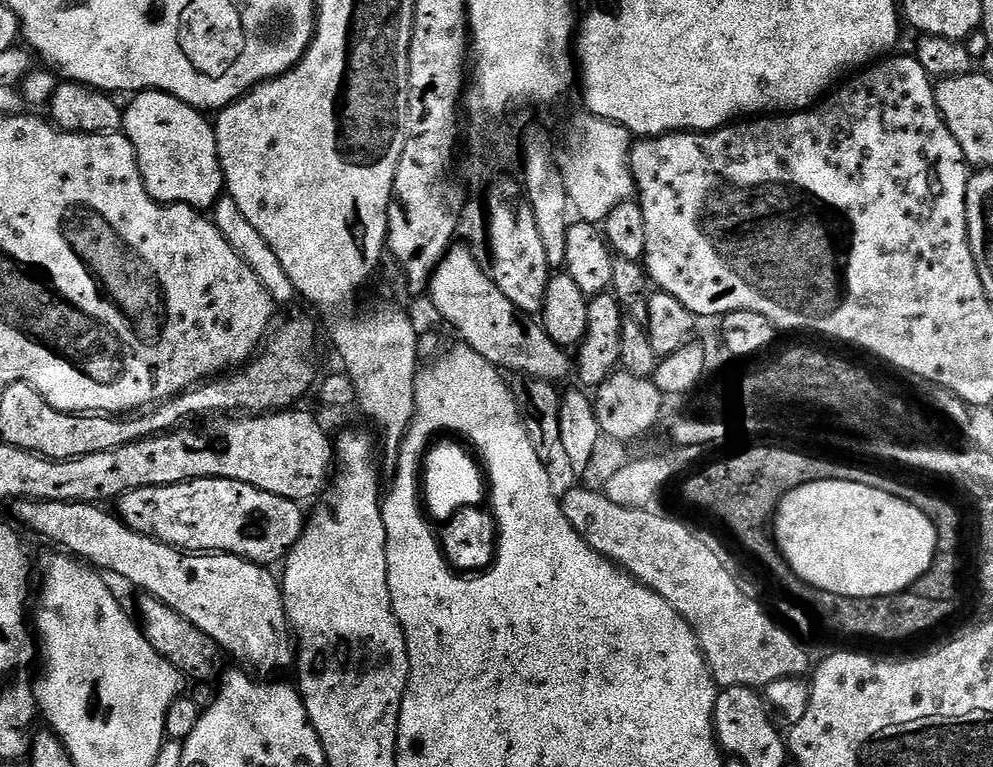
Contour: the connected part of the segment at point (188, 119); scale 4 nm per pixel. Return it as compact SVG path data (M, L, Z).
M137 92L123 109L123 133L134 146L140 173L150 195L159 204L185 204L197 210L208 210L215 205L225 191L224 175L220 169L216 129L213 121L208 120L199 108L192 108L186 102L165 92Z

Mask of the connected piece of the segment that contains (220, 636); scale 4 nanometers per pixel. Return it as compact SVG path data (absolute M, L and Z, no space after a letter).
M13 500L11 508L11 519L21 529L38 532L93 569L104 574L113 572L141 588L141 593L166 602L170 610L182 614L186 622L194 622L202 634L214 638L217 646L240 663L237 665L256 674L268 674L264 672L280 672L297 659L298 644L288 619L284 590L271 567L240 556L182 552L138 534L119 515L111 516L107 507L98 504Z

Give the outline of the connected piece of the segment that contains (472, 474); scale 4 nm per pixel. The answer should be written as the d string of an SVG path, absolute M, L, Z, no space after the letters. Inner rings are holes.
M428 428L420 460L416 460L416 516L420 520L452 518L460 508L482 502L484 484L490 474L488 452L460 428Z

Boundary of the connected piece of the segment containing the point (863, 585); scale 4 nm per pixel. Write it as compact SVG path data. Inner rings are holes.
M829 478L794 489L776 505L775 524L774 541L798 578L818 591L826 590L839 596L897 596L919 585L936 557L936 527L922 510L918 510L918 506L894 494L886 494L886 490L862 486L858 482Z

